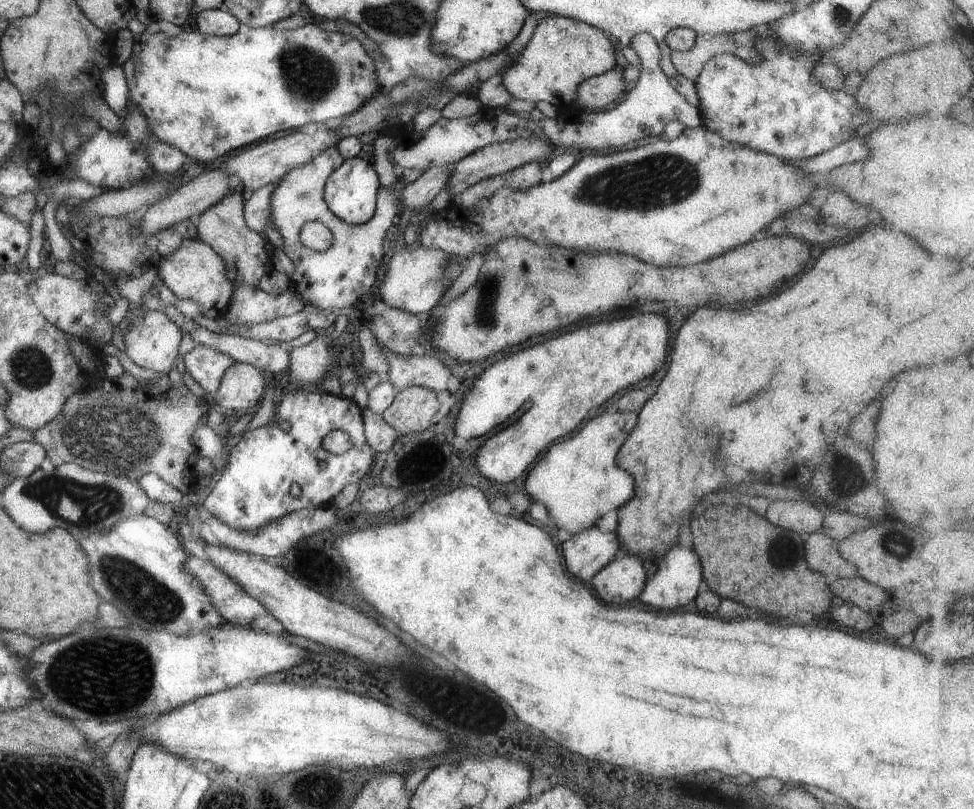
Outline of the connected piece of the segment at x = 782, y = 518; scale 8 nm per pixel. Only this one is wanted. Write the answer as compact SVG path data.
M773 500L765 511L764 517L773 526L796 533L814 533L822 528L825 513L806 500Z

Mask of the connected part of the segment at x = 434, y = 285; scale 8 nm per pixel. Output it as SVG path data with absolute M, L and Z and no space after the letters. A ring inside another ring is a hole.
M415 243L387 257L383 279L377 289L376 298L386 307L401 309L407 313L430 313L437 305L451 280L446 279L444 269L450 258L442 251L418 246Z

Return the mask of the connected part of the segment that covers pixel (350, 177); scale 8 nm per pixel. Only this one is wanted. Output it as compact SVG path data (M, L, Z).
M359 158L345 159L326 178L323 198L327 208L338 218L350 225L367 222L373 216L376 207L377 189L380 187L374 166Z

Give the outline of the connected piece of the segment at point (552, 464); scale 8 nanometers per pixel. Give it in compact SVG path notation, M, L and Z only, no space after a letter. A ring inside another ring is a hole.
M603 412L587 420L581 430L568 440L553 444L545 456L537 461L537 465L528 472L525 478L524 488L529 501L541 502L553 518L553 526L557 529L566 530L569 534L581 532L595 526L595 520L603 516L608 510L619 508L634 493L634 481L632 476L621 470L615 462L621 442L632 431L635 424L635 412Z

